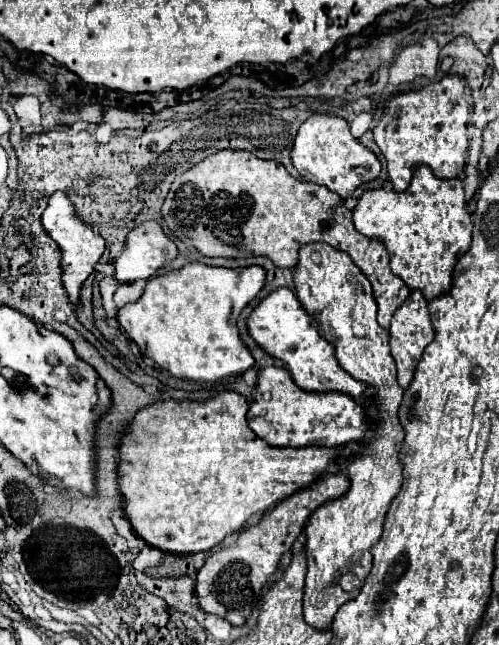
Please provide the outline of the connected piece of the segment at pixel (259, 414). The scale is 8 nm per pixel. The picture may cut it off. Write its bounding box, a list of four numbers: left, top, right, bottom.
[248,366,370,446]

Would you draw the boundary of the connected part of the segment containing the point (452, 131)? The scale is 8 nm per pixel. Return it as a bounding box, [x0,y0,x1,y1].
[374,76,468,192]

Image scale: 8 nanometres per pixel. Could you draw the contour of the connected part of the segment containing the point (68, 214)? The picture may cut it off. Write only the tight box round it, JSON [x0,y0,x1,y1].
[42,192,106,310]

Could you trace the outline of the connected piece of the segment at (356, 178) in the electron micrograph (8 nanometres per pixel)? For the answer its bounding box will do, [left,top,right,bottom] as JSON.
[292,114,380,196]

